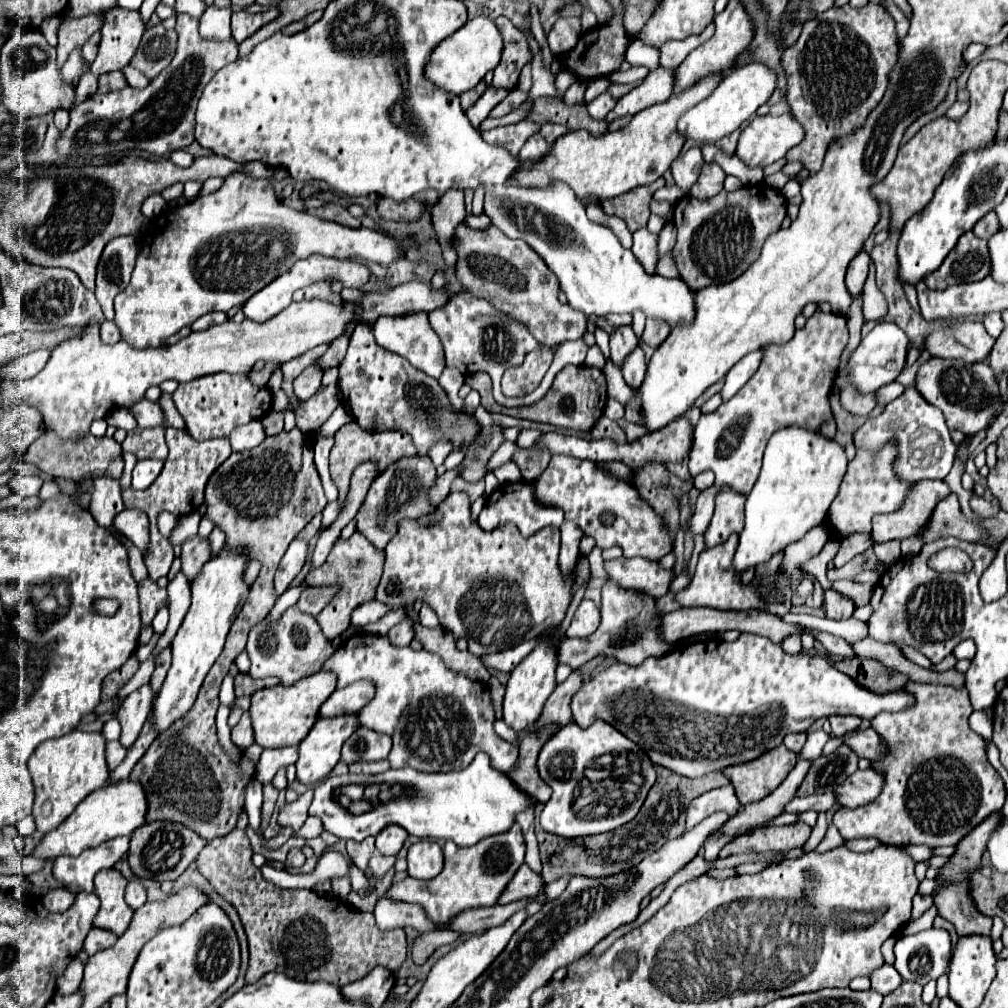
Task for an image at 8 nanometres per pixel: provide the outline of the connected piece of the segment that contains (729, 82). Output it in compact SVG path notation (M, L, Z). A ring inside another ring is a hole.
M762 63L738 65L730 69L730 75L724 75L724 79L718 83L718 87L712 91L710 97L706 97L680 117L678 133L684 139L718 141L736 131L744 121L748 121L750 115L754 115L756 109L768 101L774 87L776 87L776 75L774 71L766 69L766 65Z

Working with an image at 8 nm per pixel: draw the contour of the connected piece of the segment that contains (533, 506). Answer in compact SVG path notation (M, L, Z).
M516 481L516 483L504 483L504 485L500 485L486 499L486 505L480 511L480 515L478 515L478 523L480 523L482 529L494 529L494 527L498 527L500 523L506 523L506 521L512 521L514 525L518 525L518 529L520 529L522 535L532 537L536 531L540 531L546 525L560 527L564 523L564 513L560 509L556 509L556 507L542 507L542 505L538 505L536 499L534 499L532 485L526 483L526 481Z

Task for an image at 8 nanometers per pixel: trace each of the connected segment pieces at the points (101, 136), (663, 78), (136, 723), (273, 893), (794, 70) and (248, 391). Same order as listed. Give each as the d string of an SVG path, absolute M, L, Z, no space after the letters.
M186 13L178 15L176 33L176 55L146 89L128 87L122 91L94 95L70 111L70 123L54 145L60 157L102 157L132 149L162 157L176 149L186 149L194 141L194 111L200 93L218 69L236 61L238 43L204 41L198 33L198 19Z
M656 69L652 73L648 73L648 77L634 87L630 93L626 93L624 97L618 99L616 107L606 115L606 121L612 123L618 117L624 115L636 115L638 111L666 101L674 91L674 73L670 69Z
M146 683L122 701L118 709L118 721L122 725L120 743L124 747L132 747L136 737L140 735L142 725L148 719L148 713L152 707L152 699L154 699L154 689L150 683Z
M242 829L212 839L200 851L196 865L240 915L250 949L246 983L256 983L264 973L278 971L296 981L326 981L344 987L378 965L396 973L406 959L404 929L380 931L372 913L358 911L342 899L320 897L310 889L280 889L262 879L258 867L252 865L252 847Z
M868 3L862 9L852 9L850 5L828 9L818 17L804 23L800 39L782 53L782 69L786 75L786 101L792 117L804 127L804 139L786 153L786 161L800 161L810 173L820 171L828 143L838 137L852 135L856 129L864 127L868 115L882 101L888 85L890 73L898 61L898 37L894 31L894 19L890 13L878 5Z
M214 373L214 375L192 379L190 383L180 383L178 389L172 393L172 399L186 421L186 429L198 441L228 437L232 429L236 429L238 425L264 417L272 405L270 391L266 387L252 385L246 373L238 373L238 375Z

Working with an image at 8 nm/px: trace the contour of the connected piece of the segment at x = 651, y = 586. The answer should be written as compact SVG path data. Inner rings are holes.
M642 557L608 559L604 561L604 569L608 577L622 589L646 591L652 597L664 595L672 581L672 571L664 571L656 561Z

